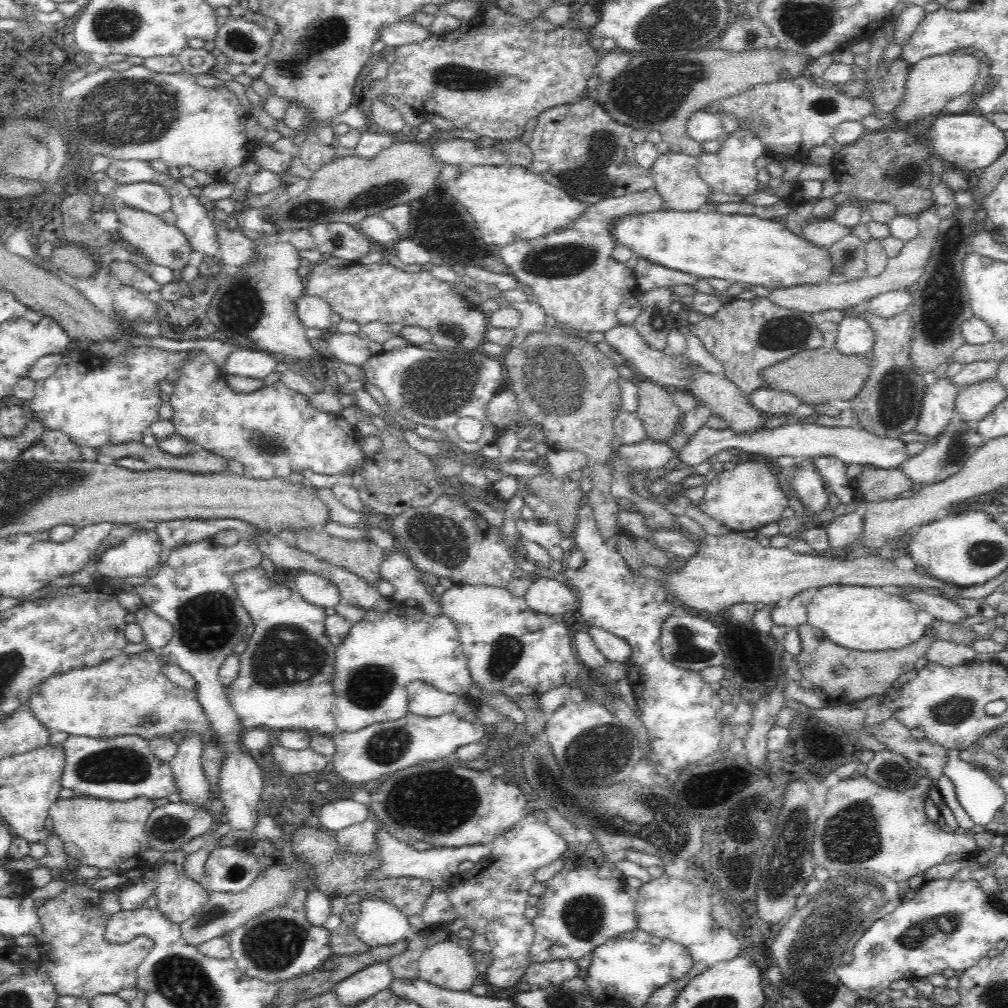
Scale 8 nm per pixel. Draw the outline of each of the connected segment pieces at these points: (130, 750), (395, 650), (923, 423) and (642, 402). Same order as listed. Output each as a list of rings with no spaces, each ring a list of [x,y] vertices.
[[[128,735],[114,738],[86,738],[69,736],[63,743],[66,760],[62,786],[70,788],[76,796],[108,799],[111,801],[127,801],[133,798],[146,797],[152,800],[166,798],[175,792],[171,765],[160,762],[150,750],[150,743],[145,738]]]
[[[400,603],[400,608],[388,611],[367,611],[365,617],[354,624],[350,628],[346,638],[342,640],[338,650],[336,650],[335,662],[334,662],[334,681],[333,681],[333,691],[334,691],[334,702],[332,714],[334,717],[335,727],[344,733],[354,733],[358,730],[366,728],[366,726],[372,726],[376,722],[394,722],[404,716],[408,715],[408,695],[407,687],[414,681],[423,680],[428,684],[438,688],[447,693],[467,693],[472,683],[470,673],[467,667],[466,655],[462,652],[460,643],[458,642],[457,630],[455,624],[449,619],[446,618],[443,614],[438,616],[438,618],[430,618],[426,616],[421,608],[418,606],[407,607],[406,610],[402,608],[402,603]]]
[[[937,378],[937,381],[927,389],[915,431],[932,441],[942,436],[955,413],[954,400],[958,392],[951,384],[950,378]]]
[[[636,377],[637,389],[635,414],[644,426],[648,438],[656,442],[666,442],[672,436],[679,419],[680,411],[674,396],[666,388],[655,382]]]

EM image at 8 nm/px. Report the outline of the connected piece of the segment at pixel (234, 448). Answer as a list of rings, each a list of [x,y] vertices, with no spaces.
[[[199,350],[188,353],[190,360],[182,370],[180,380],[174,384],[175,393],[170,396],[170,403],[174,407],[174,417],[171,420],[178,435],[192,442],[196,449],[207,450],[211,454],[226,457],[227,460],[240,462],[246,468],[246,476],[256,480],[286,478],[304,468],[316,474],[346,479],[359,474],[366,465],[367,457],[359,444],[357,428],[348,426],[339,413],[320,412],[312,408],[306,396],[279,382],[249,394],[234,393],[228,387],[224,373],[214,367],[206,353]]]

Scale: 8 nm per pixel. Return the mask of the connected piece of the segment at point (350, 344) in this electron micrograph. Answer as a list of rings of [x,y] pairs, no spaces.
[[[330,330],[326,334],[328,348],[333,354],[333,363],[344,362],[361,367],[373,354],[369,348],[369,340],[355,334]]]

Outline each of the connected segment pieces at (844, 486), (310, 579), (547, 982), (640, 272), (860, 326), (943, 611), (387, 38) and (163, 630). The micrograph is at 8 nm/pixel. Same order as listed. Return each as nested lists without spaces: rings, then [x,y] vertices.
[[[818,457],[814,459],[814,467],[822,475],[828,493],[834,492],[844,503],[853,500],[855,491],[850,488],[846,464],[833,457]]]
[[[298,569],[295,577],[296,590],[306,602],[320,608],[336,608],[340,604],[338,589],[326,579],[310,571]]]
[[[572,960],[534,963],[526,970],[525,979],[532,988],[546,990],[548,986],[562,986],[578,976],[579,966]]]
[[[636,256],[636,260],[637,262],[633,267],[633,271],[640,291],[649,291],[664,287],[672,288],[681,284],[693,286],[697,279],[679,270],[672,270],[656,264],[644,257]]]
[[[846,313],[837,324],[837,335],[833,348],[846,356],[868,355],[874,340],[873,331],[866,319]]]
[[[912,593],[906,596],[915,608],[920,611],[928,612],[934,616],[934,620],[950,622],[950,624],[960,624],[967,620],[969,610],[956,604],[950,599],[930,595],[928,593]]]
[[[411,19],[382,28],[379,40],[384,42],[386,49],[389,49],[410,44],[421,44],[432,35],[433,33],[428,27],[422,27]]]
[[[143,606],[134,613],[135,623],[142,629],[143,643],[147,650],[162,650],[173,636],[172,624]]]

